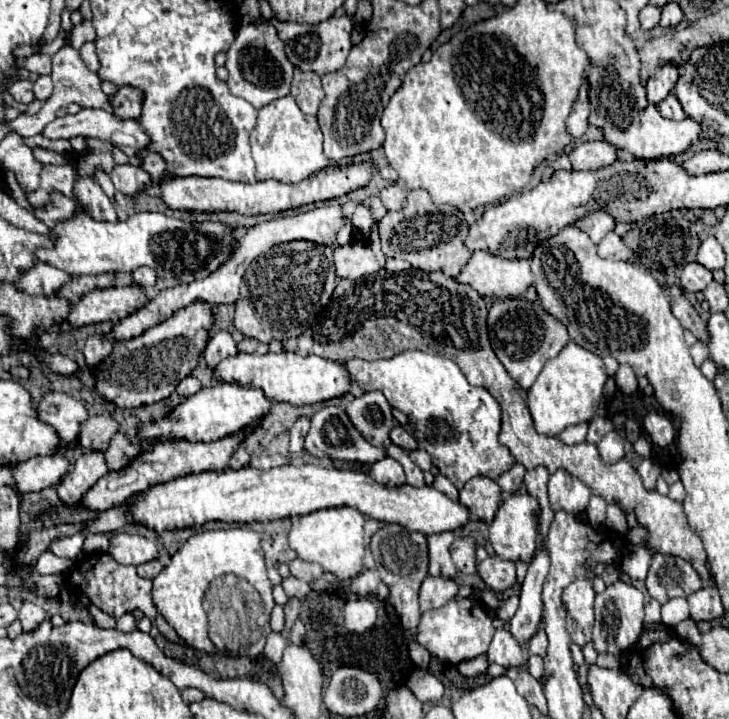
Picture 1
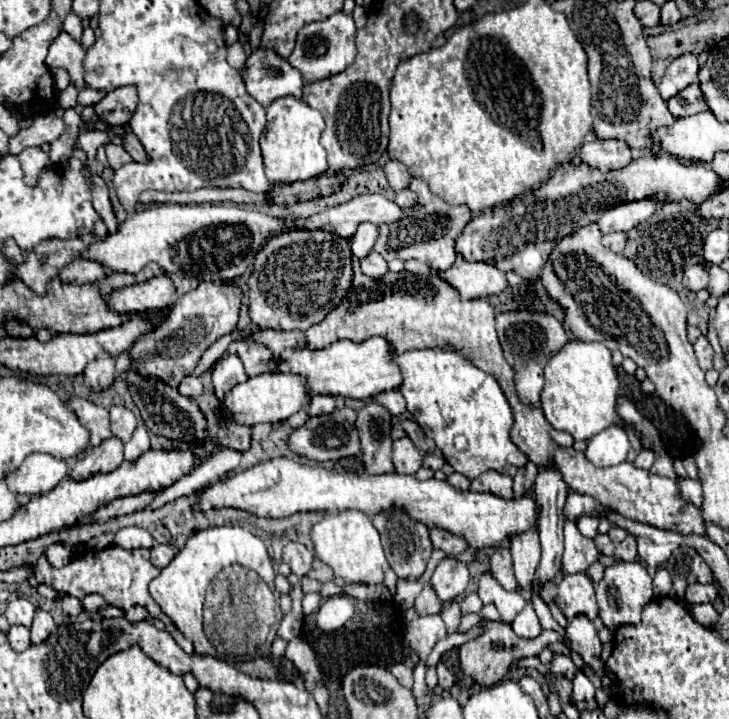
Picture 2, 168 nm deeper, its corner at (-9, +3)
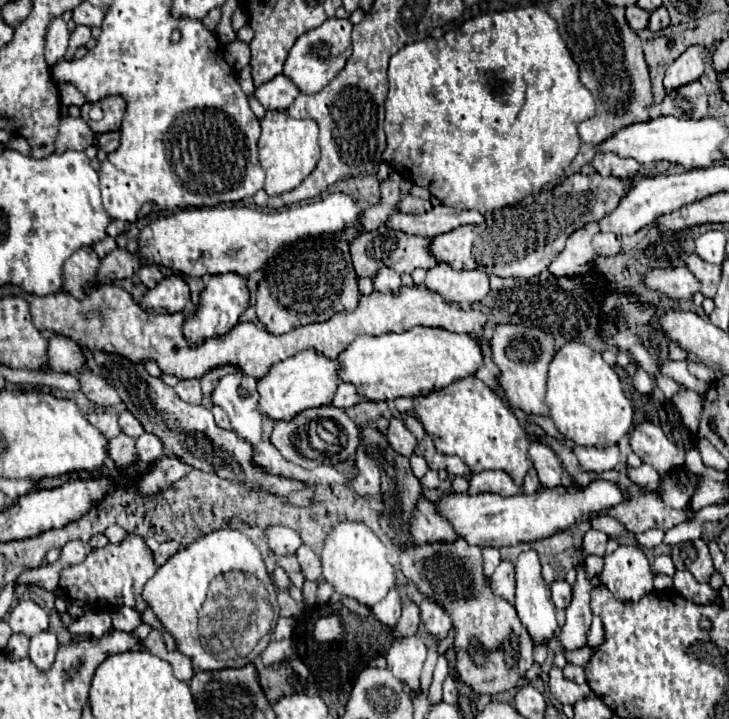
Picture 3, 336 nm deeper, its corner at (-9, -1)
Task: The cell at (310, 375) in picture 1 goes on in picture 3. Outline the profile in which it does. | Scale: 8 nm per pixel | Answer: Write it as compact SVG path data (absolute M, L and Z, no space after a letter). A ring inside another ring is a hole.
M416 326L400 334L386 332L384 336L358 336L338 360L342 382L356 384L360 396L370 402L390 402L398 396L426 396L458 378L474 374L482 366L482 352L468 334Z

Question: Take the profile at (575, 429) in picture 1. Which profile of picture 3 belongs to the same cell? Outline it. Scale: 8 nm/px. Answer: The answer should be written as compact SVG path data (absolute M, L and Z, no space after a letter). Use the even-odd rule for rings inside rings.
M500 324L500 326L496 326L490 344L492 344L492 360L500 368L500 386L504 388L512 406L522 408L526 414L546 416L548 414L548 410L544 406L546 372L556 354L552 336L548 336L548 332L544 332L540 328Z

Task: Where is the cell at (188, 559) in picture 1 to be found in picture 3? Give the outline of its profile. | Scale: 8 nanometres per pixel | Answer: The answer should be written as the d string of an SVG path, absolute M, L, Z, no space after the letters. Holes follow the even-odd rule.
M216 530L208 536L198 538L184 550L176 552L164 566L158 568L158 572L146 582L142 598L148 602L148 606L154 610L158 620L164 624L164 628L174 636L178 650L186 656L192 658L196 670L220 670L226 664L212 658L200 644L200 634L198 634L198 612L204 604L208 584L212 578L216 578L222 572L230 570L244 570L248 574L256 574L256 578L268 588L270 600L276 606L276 586L266 572L264 560L260 556L260 550L252 544L248 536L244 536L240 530Z

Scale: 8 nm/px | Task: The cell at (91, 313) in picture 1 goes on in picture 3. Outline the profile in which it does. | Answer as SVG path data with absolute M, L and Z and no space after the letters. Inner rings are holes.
M172 274L172 276L166 276L156 288L148 290L142 296L140 306L144 310L152 310L156 314L160 314L160 312L174 314L174 312L184 310L188 300L190 300L188 284L180 276Z

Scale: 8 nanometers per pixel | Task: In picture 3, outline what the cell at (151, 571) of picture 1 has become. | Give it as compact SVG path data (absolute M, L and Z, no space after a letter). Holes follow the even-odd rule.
M164 542L164 544L160 544L160 548L154 552L154 562L156 562L156 566L162 566L170 556L174 556L176 552L180 550L180 544L176 544L176 542Z

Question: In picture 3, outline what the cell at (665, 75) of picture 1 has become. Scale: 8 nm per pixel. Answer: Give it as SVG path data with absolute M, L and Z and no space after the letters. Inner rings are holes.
M690 46L680 58L676 58L668 68L664 76L664 88L666 92L672 92L672 88L680 88L684 84L700 80L704 74L708 50L702 46Z

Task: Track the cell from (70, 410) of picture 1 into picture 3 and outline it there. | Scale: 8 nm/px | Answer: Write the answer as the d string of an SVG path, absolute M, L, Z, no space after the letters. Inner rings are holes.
M90 412L86 414L86 420L96 426L106 440L114 438L120 434L120 428L118 428L118 414L116 412Z

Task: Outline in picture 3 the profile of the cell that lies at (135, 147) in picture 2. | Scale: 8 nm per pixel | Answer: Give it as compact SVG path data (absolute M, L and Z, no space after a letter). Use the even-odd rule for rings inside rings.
M106 132L100 136L98 148L102 148L104 152L116 152L116 148L120 148L120 134L118 132Z

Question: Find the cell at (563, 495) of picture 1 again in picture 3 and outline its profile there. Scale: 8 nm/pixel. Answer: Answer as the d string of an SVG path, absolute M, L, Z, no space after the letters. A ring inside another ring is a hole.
M592 514L590 516L590 524L594 530L600 530L604 534L608 534L610 538L620 538L622 534L630 534L624 524L620 524L616 518L608 516L608 514Z

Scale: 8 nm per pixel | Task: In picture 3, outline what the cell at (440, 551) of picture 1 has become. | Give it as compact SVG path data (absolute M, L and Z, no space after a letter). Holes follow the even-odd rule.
M422 598L420 602L420 616L424 628L438 638L446 638L448 630L452 628L452 620L448 612L444 612L444 606L436 604L432 598Z

